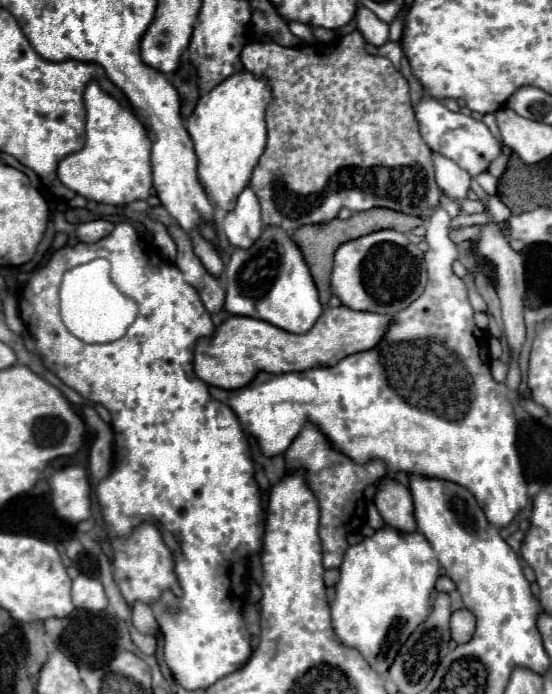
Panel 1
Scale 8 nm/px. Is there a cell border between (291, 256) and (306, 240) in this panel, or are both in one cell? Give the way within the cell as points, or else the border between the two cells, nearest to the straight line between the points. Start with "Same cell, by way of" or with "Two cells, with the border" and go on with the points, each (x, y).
Two cells, with the border (290, 233), (290, 239), (293, 239), (293, 242), (297, 244), (302, 252), (311, 276), (315, 281), (319, 300), (325, 308)

